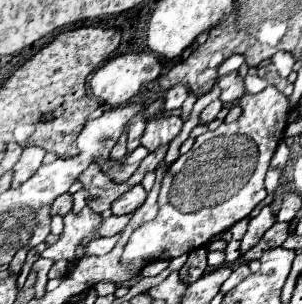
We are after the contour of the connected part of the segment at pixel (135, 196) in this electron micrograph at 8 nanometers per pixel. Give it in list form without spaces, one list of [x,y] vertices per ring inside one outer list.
[[[135,185],[133,189],[129,189],[127,193],[123,193],[117,201],[113,201],[111,205],[111,211],[113,215],[129,215],[133,213],[137,207],[141,207],[141,203],[145,201],[147,193],[141,185]]]

